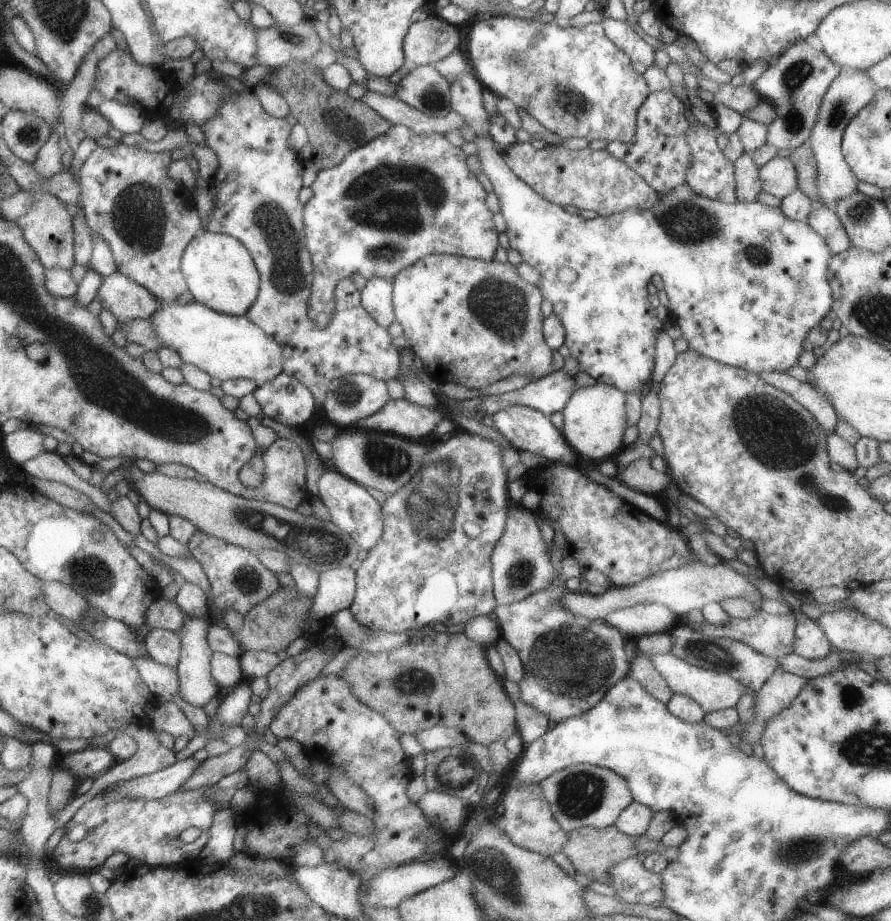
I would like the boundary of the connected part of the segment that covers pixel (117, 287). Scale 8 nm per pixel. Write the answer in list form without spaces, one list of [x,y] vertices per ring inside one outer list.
[[[120,270],[105,277],[96,298],[120,323],[136,318],[148,319],[160,306],[160,301],[147,288],[135,283]]]

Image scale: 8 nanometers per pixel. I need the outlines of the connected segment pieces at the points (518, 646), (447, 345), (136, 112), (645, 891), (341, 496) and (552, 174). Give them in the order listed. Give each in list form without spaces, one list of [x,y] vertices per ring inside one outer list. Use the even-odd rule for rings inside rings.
[[[555,543],[552,544],[550,561],[554,566],[554,580],[547,589],[494,609],[501,636],[518,651],[524,665],[519,697],[556,724],[588,712],[612,685],[624,678],[624,645],[627,642],[620,629],[604,619],[576,616],[564,606],[566,588],[560,580],[563,554]]]
[[[429,254],[424,258],[419,258],[414,264],[408,268],[401,270],[393,280],[393,307],[395,312],[395,320],[403,326],[403,334],[405,334],[408,342],[410,342],[410,350],[414,350],[414,354],[423,362],[423,371],[433,378],[436,382],[456,382],[466,386],[470,390],[482,389],[488,385],[494,384],[496,381],[508,378],[512,375],[524,375],[525,377],[546,376],[555,370],[553,365],[553,350],[546,344],[543,335],[544,316],[541,313],[541,304],[543,301],[542,292],[536,285],[528,283],[523,277],[520,277],[517,268],[509,262],[499,263],[497,261],[483,261],[480,259],[471,259],[468,257],[459,257],[458,255],[447,254]]]
[[[106,99],[97,110],[112,124],[112,127],[124,135],[140,133],[146,121],[146,117],[136,106],[121,103],[119,100]]]
[[[640,856],[621,860],[609,873],[612,875],[615,892],[626,903],[633,905],[662,904],[665,899],[663,878],[660,873],[646,870]]]
[[[327,467],[321,474],[318,484],[312,497],[321,498],[331,514],[331,521],[344,532],[350,533],[362,550],[371,549],[382,538],[385,531],[385,518],[380,504],[364,485],[350,480],[334,468]]]
[[[531,142],[514,143],[505,147],[502,152],[504,162],[513,170],[518,178],[530,185],[540,196],[547,201],[560,205],[571,204],[587,211],[597,212],[601,217],[612,216],[631,208],[651,209],[659,201],[659,192],[656,192],[640,174],[630,168],[625,162],[614,158],[606,149],[593,150],[586,147],[582,150],[571,150],[561,145],[546,145],[542,149],[535,149]]]

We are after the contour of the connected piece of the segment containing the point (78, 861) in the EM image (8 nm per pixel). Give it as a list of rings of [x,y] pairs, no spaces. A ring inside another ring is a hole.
[[[204,787],[197,789],[190,789],[189,791],[178,790],[168,794],[161,799],[124,799],[115,800],[112,802],[104,802],[104,798],[96,796],[88,800],[74,816],[67,822],[67,828],[74,827],[78,824],[84,824],[88,829],[88,833],[82,840],[72,842],[68,839],[68,835],[57,844],[50,856],[60,866],[61,870],[68,870],[68,872],[90,872],[103,866],[104,861],[109,856],[116,852],[125,852],[131,858],[131,864],[148,864],[150,867],[178,865],[188,859],[194,859],[200,851],[206,846],[209,841],[209,830],[213,823],[213,816],[215,815],[216,806],[212,801],[205,800],[204,792],[212,787]],[[190,826],[196,826],[202,830],[200,837],[192,843],[186,843],[180,839],[180,833]]]

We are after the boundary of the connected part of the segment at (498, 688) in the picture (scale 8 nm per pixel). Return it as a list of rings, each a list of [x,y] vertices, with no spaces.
[[[464,632],[450,635],[447,646],[408,643],[390,652],[371,653],[361,650],[340,674],[349,680],[354,696],[372,710],[383,714],[399,733],[417,735],[436,725],[444,725],[460,729],[476,743],[488,747],[497,740],[505,741],[517,730],[514,700],[504,690],[502,678],[488,663],[485,647],[468,638]]]

